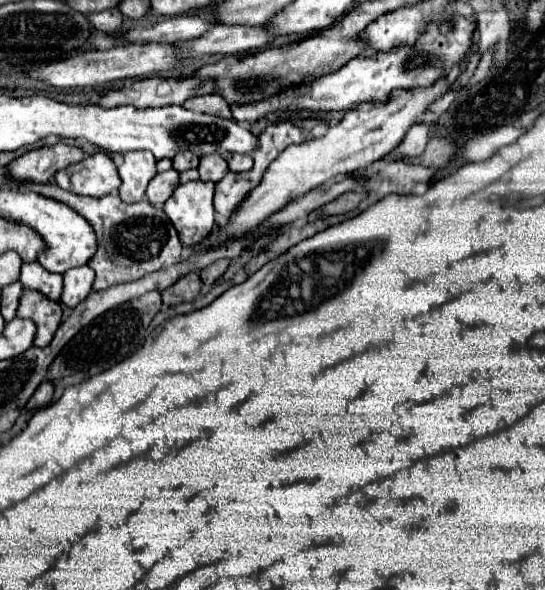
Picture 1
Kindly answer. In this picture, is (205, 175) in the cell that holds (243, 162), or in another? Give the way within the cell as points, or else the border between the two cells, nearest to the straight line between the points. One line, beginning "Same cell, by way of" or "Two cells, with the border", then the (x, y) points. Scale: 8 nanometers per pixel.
Two cells, with the border (224, 156), (226, 158), (226, 161), (228, 162), (230, 172)

